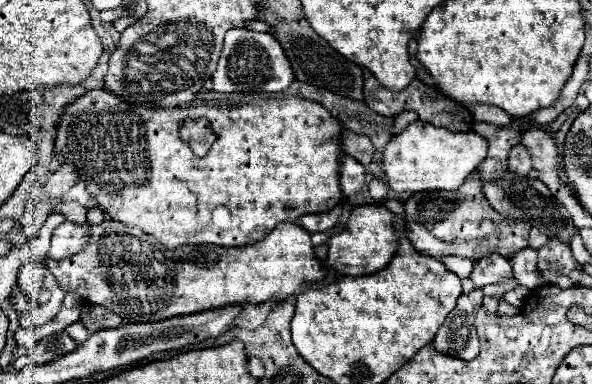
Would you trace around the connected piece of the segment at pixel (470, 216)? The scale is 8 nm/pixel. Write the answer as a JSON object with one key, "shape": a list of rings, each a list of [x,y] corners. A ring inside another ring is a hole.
{"shape":[[[475,170],[459,190],[453,192],[419,192],[413,194],[407,202],[405,202],[405,212],[409,218],[409,240],[415,244],[415,234],[419,230],[429,230],[435,238],[443,240],[443,242],[455,242],[455,240],[487,240],[491,244],[497,244],[497,250],[501,254],[515,254],[523,248],[527,248],[527,238],[529,238],[529,230],[527,230],[527,222],[511,218],[511,216],[503,216],[499,212],[495,212],[491,208],[491,204],[487,202],[487,198],[483,196],[483,180],[479,176],[479,170]]]}

